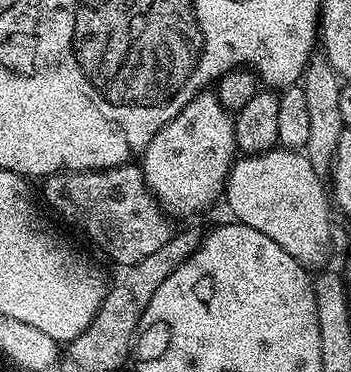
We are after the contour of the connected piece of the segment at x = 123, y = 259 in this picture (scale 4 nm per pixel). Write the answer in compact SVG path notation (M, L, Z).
M137 163L121 164L99 172L57 172L54 176L45 177L43 184L46 185L42 192L51 210L60 219L67 220L72 227L79 228L108 259L115 260L121 266L129 266L140 262L140 258L148 258L148 254L160 250L160 246L164 246L164 242L168 242L168 238L176 231L175 225L170 225L171 217L163 212L162 205L150 192Z

